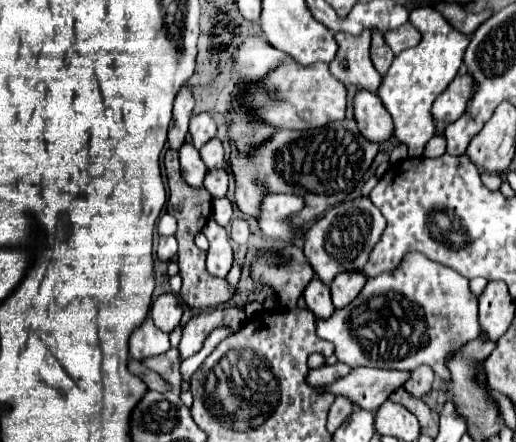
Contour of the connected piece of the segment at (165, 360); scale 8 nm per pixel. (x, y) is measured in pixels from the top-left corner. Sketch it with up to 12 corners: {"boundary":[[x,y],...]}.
{"boundary":[[178,350],[144,358],[142,364],[158,372],[170,388],[178,388],[180,358]]}

